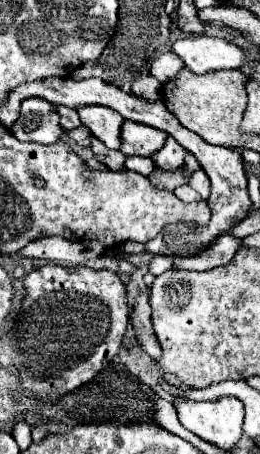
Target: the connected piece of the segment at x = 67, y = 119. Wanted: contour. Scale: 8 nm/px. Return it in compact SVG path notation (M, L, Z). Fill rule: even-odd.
M56 105L56 111L58 111L58 115L60 115L60 125L62 125L62 129L66 129L68 131L68 125L80 125L80 117L78 117L78 113L74 111L74 109L70 109L70 107L64 107L64 105Z

